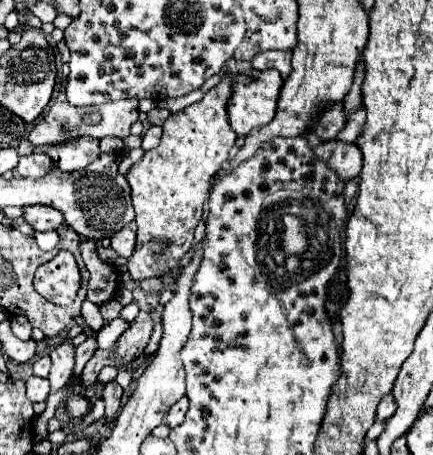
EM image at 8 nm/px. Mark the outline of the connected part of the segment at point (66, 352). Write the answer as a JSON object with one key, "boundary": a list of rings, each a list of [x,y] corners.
{"boundary":[[[64,339],[60,345],[56,345],[50,353],[52,357],[52,369],[48,375],[50,381],[50,391],[56,393],[58,389],[62,389],[66,385],[66,381],[70,379],[70,371],[74,367],[74,345],[72,341]]]}

